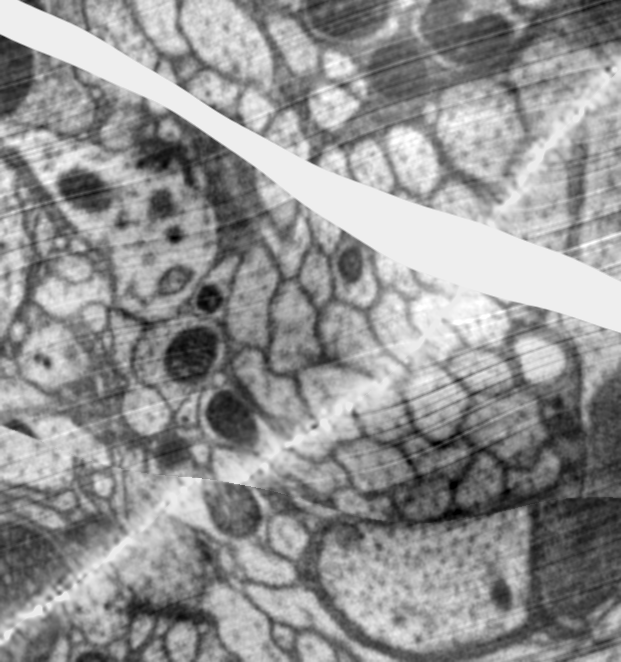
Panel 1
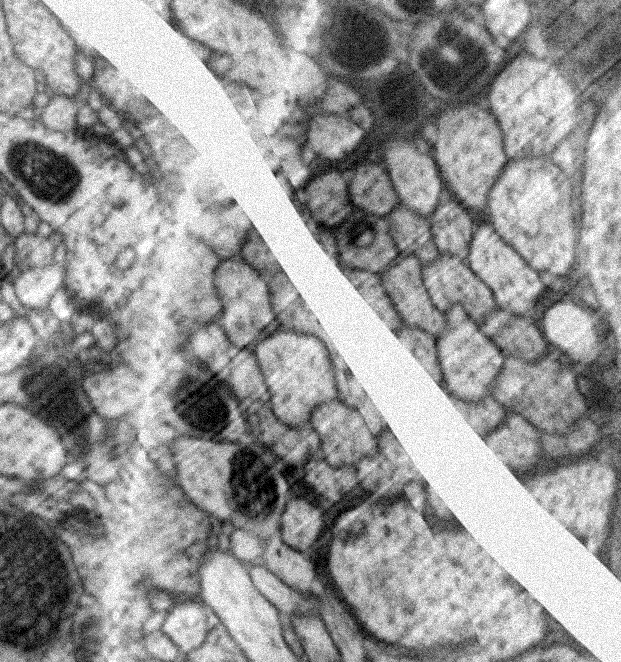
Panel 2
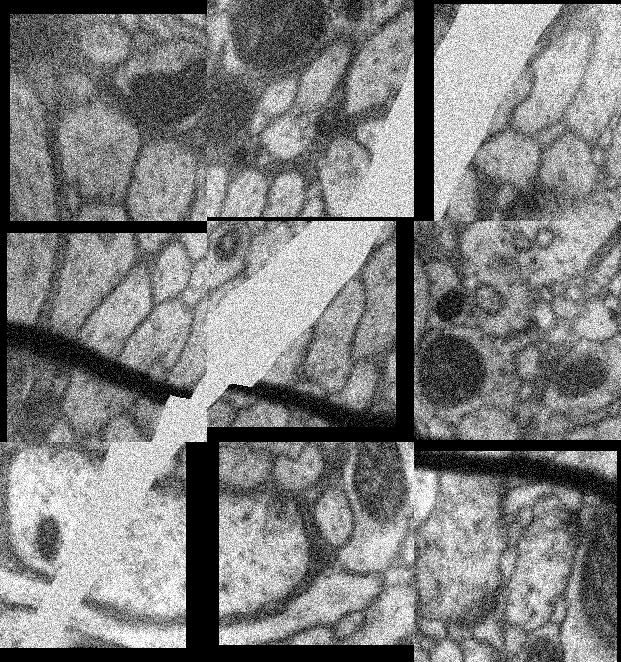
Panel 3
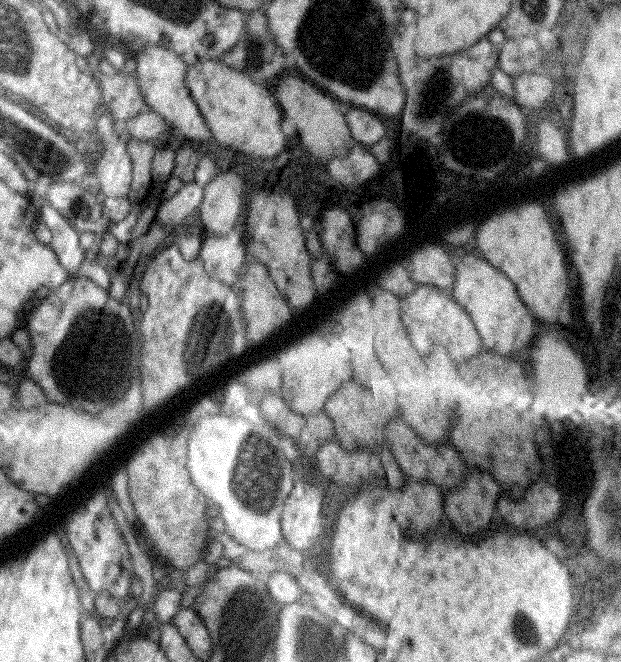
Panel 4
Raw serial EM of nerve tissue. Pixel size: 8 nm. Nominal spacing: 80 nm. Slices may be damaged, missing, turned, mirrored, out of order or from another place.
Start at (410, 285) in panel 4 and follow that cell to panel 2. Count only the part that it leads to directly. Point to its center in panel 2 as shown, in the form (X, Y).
(412, 234)

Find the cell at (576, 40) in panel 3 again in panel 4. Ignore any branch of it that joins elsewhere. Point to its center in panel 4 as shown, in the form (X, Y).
(161, 75)

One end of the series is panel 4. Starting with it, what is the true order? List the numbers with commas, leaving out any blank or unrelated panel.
4, 3, 1, 2

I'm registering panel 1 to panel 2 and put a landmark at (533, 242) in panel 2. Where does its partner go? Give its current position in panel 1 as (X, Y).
(525, 217)

